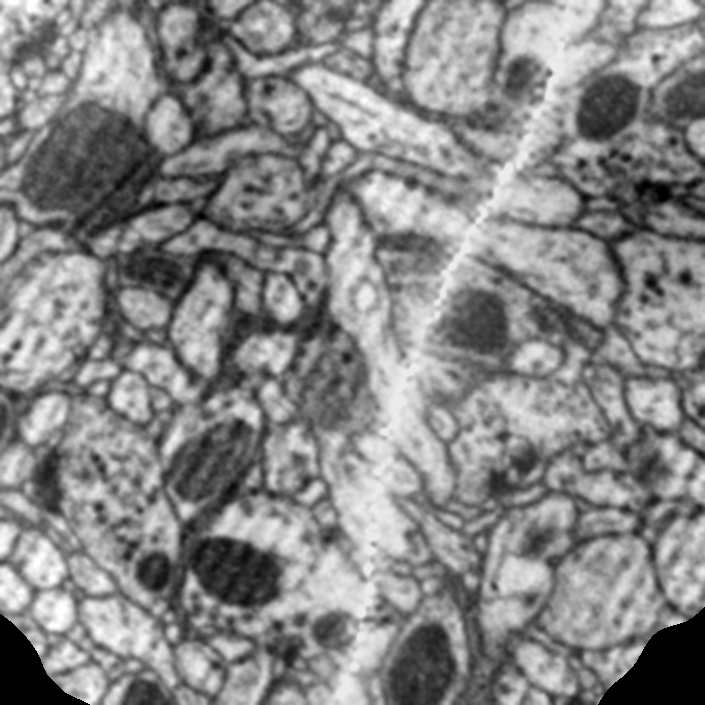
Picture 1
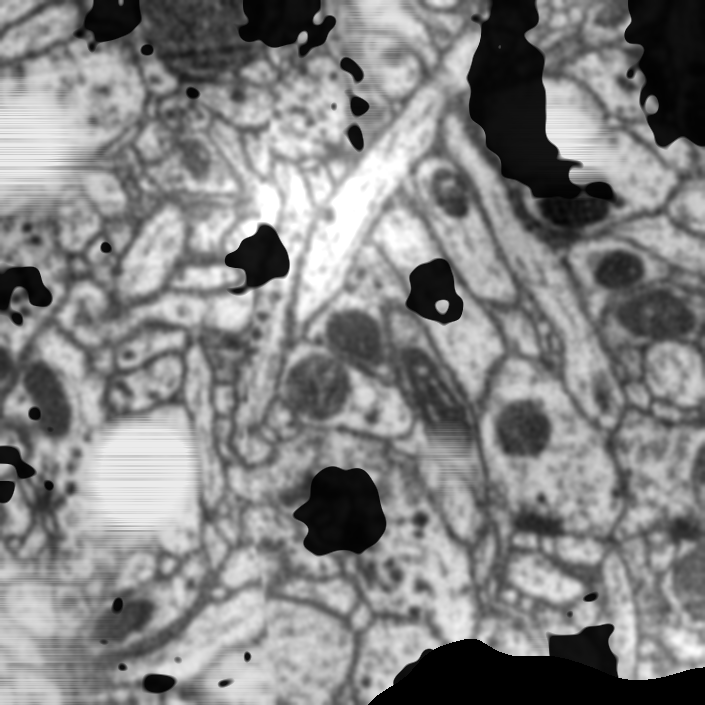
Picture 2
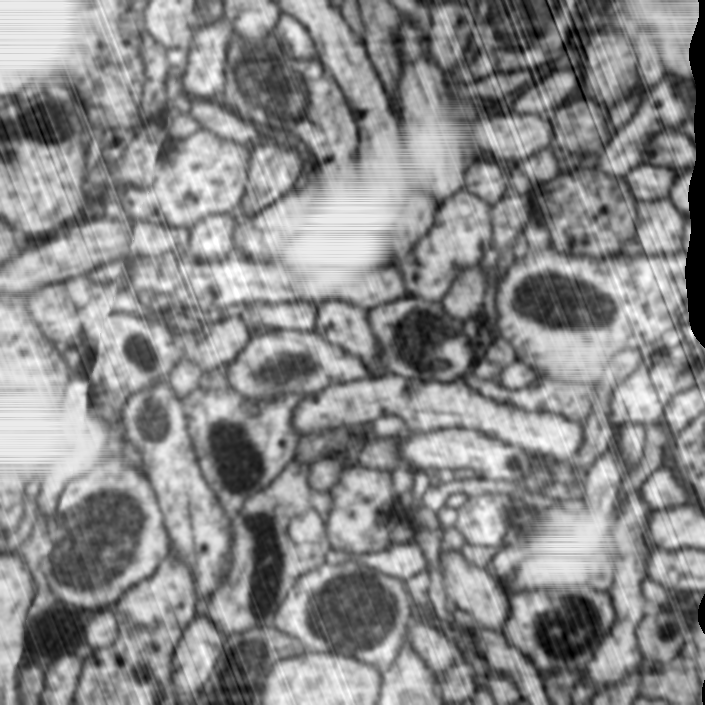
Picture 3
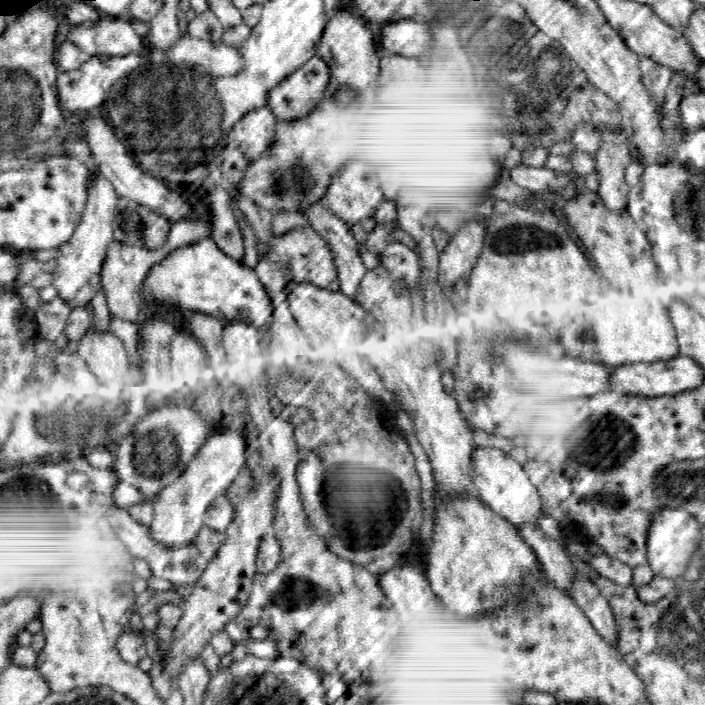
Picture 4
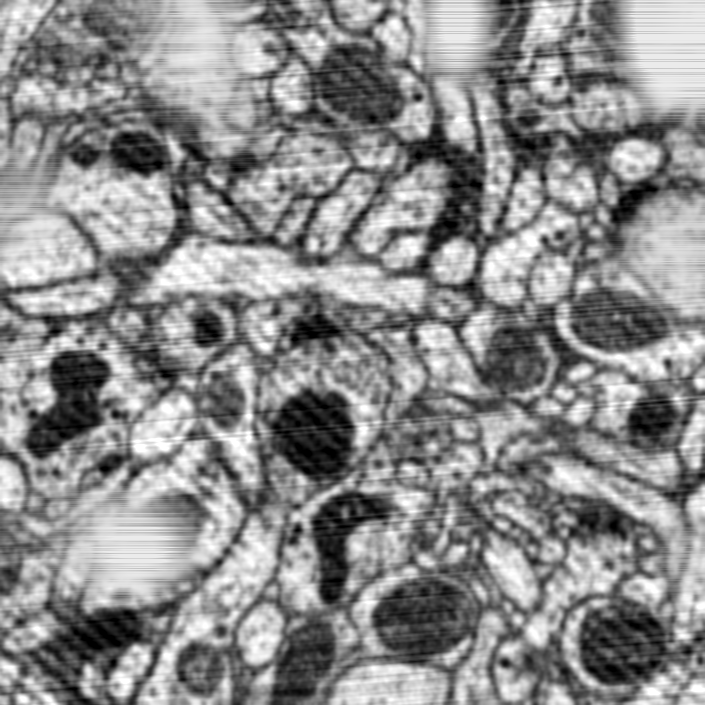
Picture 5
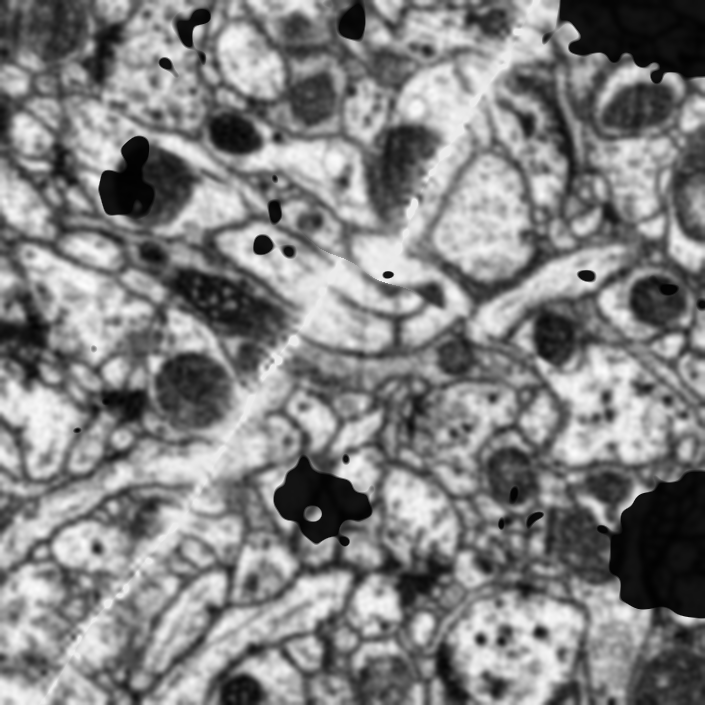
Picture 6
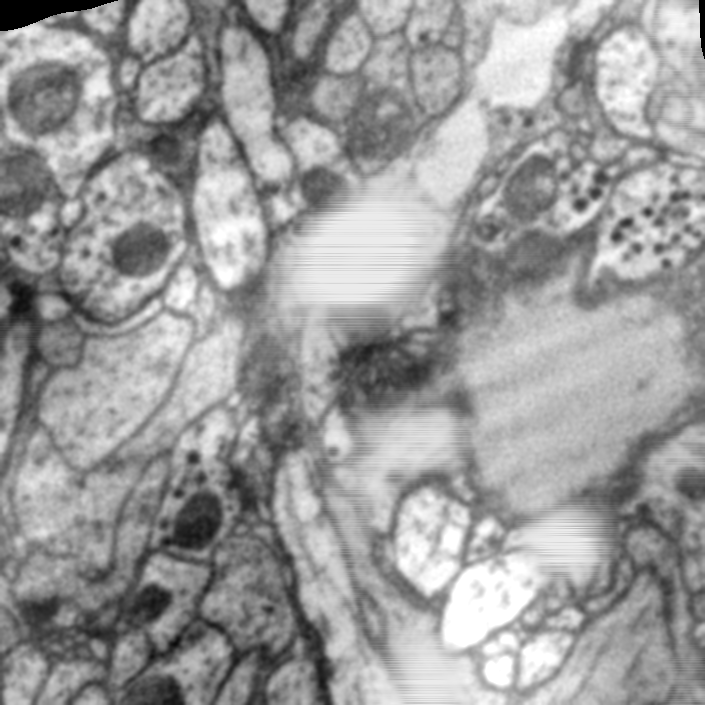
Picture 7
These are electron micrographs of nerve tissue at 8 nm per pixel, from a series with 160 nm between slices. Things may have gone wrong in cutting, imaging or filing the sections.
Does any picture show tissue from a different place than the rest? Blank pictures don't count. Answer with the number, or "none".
7

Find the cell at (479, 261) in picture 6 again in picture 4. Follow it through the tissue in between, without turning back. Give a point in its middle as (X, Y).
(530, 269)

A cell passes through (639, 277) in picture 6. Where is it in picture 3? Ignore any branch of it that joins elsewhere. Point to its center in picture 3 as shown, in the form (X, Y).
(170, 17)

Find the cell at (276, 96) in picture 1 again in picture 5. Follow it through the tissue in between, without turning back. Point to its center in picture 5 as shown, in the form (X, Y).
(290, 90)

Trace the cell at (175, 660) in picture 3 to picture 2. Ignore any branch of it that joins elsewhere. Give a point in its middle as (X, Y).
(467, 521)

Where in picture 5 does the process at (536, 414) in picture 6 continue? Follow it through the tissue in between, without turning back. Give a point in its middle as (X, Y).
(390, 32)

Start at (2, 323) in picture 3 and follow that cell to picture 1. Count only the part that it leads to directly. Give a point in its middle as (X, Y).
(601, 136)

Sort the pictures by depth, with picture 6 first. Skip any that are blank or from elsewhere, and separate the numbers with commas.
6, 2, 1, 4, 5, 3

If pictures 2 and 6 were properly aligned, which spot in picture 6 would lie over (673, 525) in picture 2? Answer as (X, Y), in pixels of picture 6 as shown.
(104, 59)

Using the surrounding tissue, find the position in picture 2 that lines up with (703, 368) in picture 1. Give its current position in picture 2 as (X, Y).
(525, 531)

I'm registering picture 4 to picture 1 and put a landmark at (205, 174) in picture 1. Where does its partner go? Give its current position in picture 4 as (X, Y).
(254, 210)

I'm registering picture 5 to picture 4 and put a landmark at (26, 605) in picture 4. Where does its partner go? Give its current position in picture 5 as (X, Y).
(659, 516)

